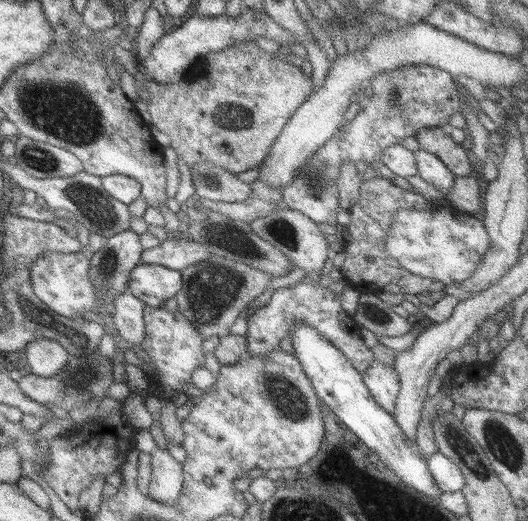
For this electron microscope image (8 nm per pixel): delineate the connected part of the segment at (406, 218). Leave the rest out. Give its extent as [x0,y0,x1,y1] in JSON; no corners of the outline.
[386,203,490,285]

